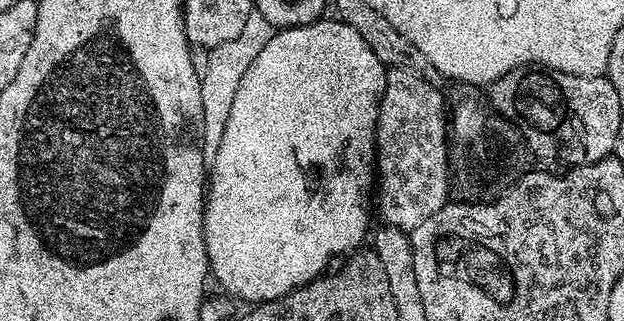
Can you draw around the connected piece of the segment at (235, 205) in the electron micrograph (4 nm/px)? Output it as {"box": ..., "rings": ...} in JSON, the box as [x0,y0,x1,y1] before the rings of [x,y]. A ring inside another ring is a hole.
{"box":[202,17,387,305],"rings":[[[323,17],[308,25],[275,30],[272,41],[268,41],[268,45],[264,45],[264,49],[260,49],[260,53],[252,57],[252,65],[248,65],[248,70],[244,72],[244,78],[236,89],[232,110],[228,112],[228,125],[224,125],[224,137],[220,137],[220,145],[208,167],[208,186],[202,209],[202,232],[210,258],[210,275],[213,282],[215,279],[223,287],[221,290],[227,296],[235,300],[247,299],[247,304],[250,305],[279,299],[289,291],[295,291],[305,283],[319,278],[331,266],[329,263],[333,255],[338,255],[341,251],[350,253],[363,246],[362,238],[365,235],[367,238],[372,227],[370,209],[372,213],[372,186],[376,181],[378,107],[382,104],[382,94],[386,88],[387,70],[380,57],[376,57],[376,53],[368,49],[368,41],[364,41],[364,37],[360,37],[360,33],[352,29],[352,25],[337,17]]]}

